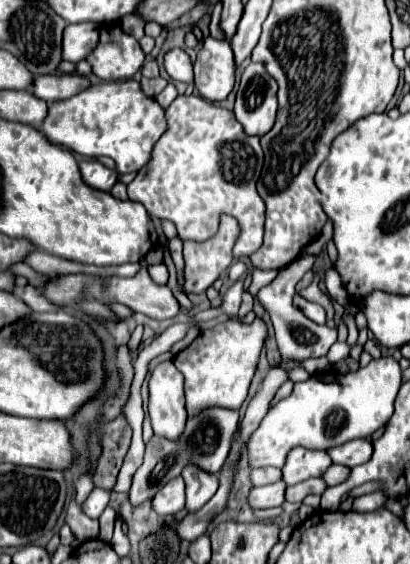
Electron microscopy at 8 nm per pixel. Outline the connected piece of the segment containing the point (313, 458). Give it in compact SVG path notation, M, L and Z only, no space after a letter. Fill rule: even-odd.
M293 448L289 456L285 458L285 466L281 468L283 472L283 482L287 486L293 486L297 482L303 482L313 476L321 476L325 468L329 468L331 458L325 456L323 450L307 450L307 448Z

